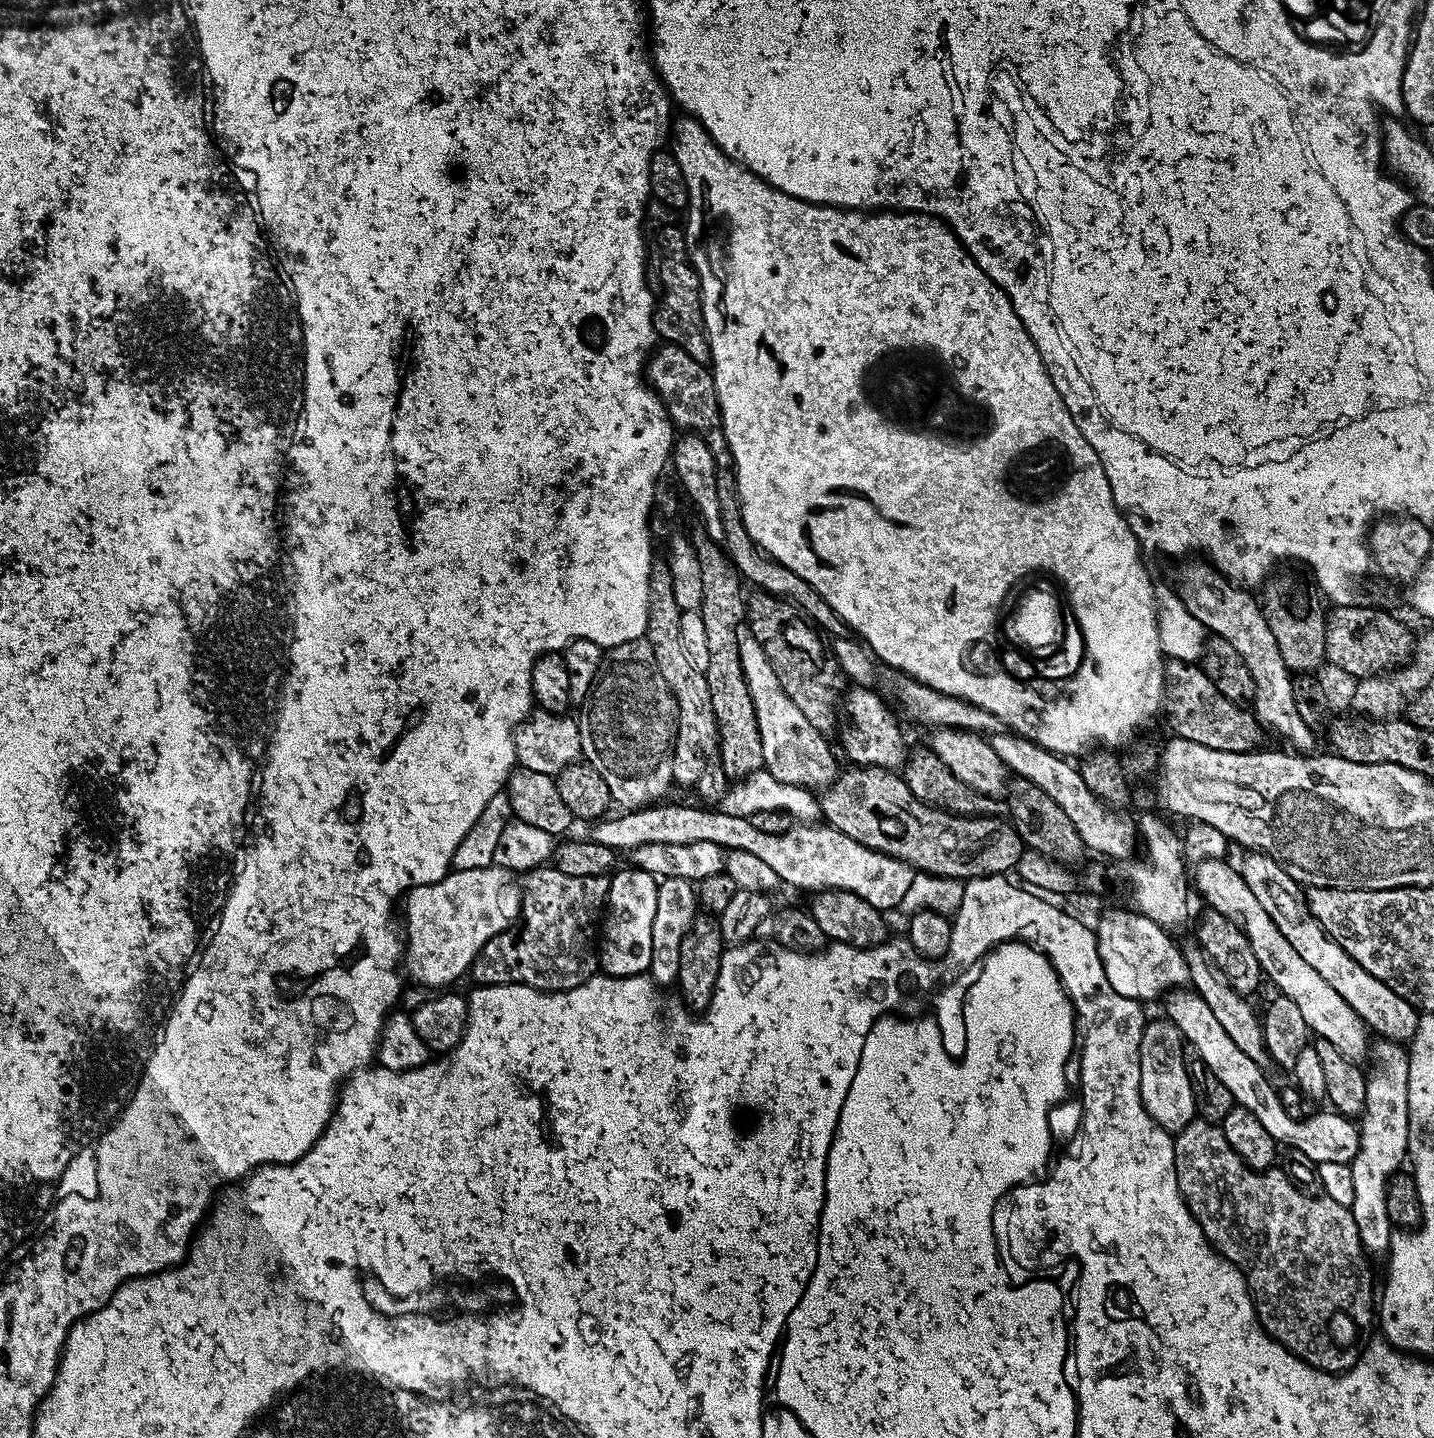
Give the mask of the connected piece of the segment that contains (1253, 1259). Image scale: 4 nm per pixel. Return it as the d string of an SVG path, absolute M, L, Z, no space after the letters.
M1194 1119L1181 1132L1175 1133L1172 1145L1176 1167L1176 1190L1182 1194L1186 1206L1192 1211L1192 1217L1202 1226L1208 1243L1243 1274L1248 1291L1252 1293L1252 1303L1256 1305L1256 1315L1259 1316L1260 1325L1265 1332L1318 1370L1339 1374L1353 1368L1360 1361L1362 1349L1369 1343L1368 1331L1374 1328L1374 1292L1372 1296L1372 1276L1368 1273L1369 1257L1362 1246L1362 1238L1358 1238L1358 1225L1354 1223L1352 1209L1338 1206L1338 1202L1334 1202L1329 1196L1323 1194L1312 1196L1316 1194L1301 1190L1288 1179L1288 1173L1279 1167L1273 1166L1263 1172L1256 1172L1250 1166L1246 1166L1246 1162L1242 1162L1242 1158L1234 1154L1230 1142L1226 1142L1226 1134L1219 1123Z

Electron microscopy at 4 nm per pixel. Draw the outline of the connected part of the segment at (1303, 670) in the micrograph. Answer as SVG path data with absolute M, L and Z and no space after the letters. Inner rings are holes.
M1273 575L1263 587L1262 607L1264 617L1278 642L1282 662L1293 674L1312 674L1325 663L1325 642L1327 611L1320 606L1321 597L1311 596L1308 588L1296 576ZM1320 599L1320 600L1319 600Z

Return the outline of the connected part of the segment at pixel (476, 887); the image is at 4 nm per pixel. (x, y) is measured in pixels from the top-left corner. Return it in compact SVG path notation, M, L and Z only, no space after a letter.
M495 866L482 870L452 870L438 882L410 889L402 900L402 905L404 904L402 932L406 937L402 957L403 971L407 975L409 972L417 985L424 985L433 990L444 990L455 985L452 983L463 972L465 975L471 969L482 946L486 946L486 942L499 932L509 931L519 921L521 895L522 884L517 873Z

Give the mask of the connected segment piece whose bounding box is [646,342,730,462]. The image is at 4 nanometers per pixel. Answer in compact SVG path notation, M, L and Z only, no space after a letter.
M664 342L651 353L646 364L646 376L652 391L664 404L673 425L677 429L691 430L695 435L701 436L710 446L710 450L716 453L717 461L727 461L730 453L724 437L724 421L720 418L720 403L716 397L716 387L709 365L694 362L694 358L686 354L686 350L676 344Z

